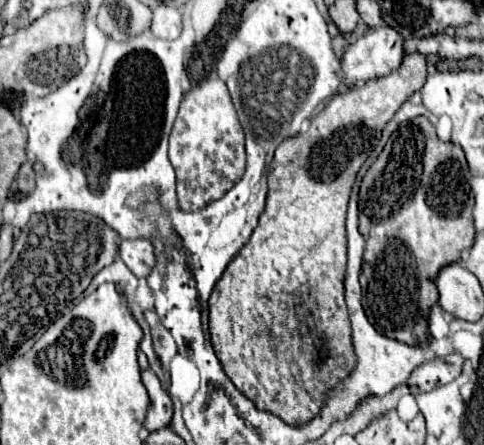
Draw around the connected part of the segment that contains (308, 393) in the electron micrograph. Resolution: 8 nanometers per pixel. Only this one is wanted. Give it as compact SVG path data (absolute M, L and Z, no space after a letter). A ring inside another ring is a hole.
M411 53L403 59L401 67L385 77L377 77L373 81L367 81L363 87L353 87L345 93L335 95L329 105L315 117L311 119L309 129L303 135L285 139L277 151L275 151L275 159L269 167L269 191L267 191L267 203L265 203L265 211L259 217L259 225L253 229L249 241L243 245L243 249L237 253L237 257L233 257L233 261L227 265L225 273L221 275L221 281L217 281L217 285L213 287L213 293L209 297L209 335L211 335L211 343L213 343L213 351L219 359L219 363L223 365L225 375L233 381L233 385L245 393L245 397L249 397L257 409L273 413L277 417L281 417L287 425L307 425L319 411L321 405L325 405L325 397L329 395L329 389L333 385L337 385L337 381L343 381L345 377L349 377L349 373L353 373L353 365L357 365L357 355L353 353L353 343L351 343L351 323L349 323L349 315L347 315L347 307L345 307L345 299L343 299L343 275L345 275L345 263L347 263L347 239L345 239L345 213L347 213L347 201L349 201L349 193L351 193L351 185L353 179L357 175L357 171L361 169L361 165L365 163L365 159L369 157L369 153L373 151L373 147L377 145L375 141L381 137L383 127L387 125L387 121L395 115L395 111L401 107L403 101L409 99L409 95L413 95L415 91L419 91L425 83L427 77L427 61L421 53ZM327 349L327 359L323 359L323 365L317 365L317 357L325 355Z

